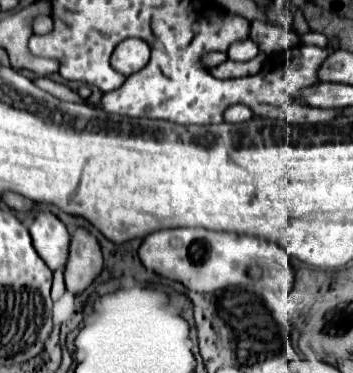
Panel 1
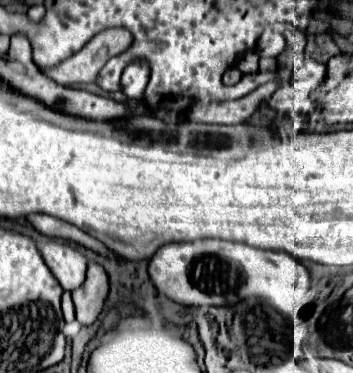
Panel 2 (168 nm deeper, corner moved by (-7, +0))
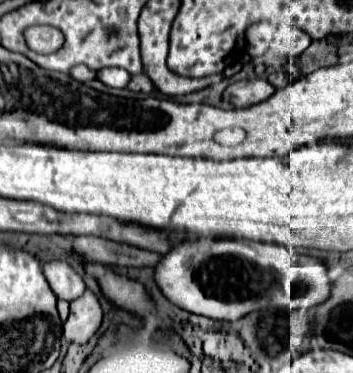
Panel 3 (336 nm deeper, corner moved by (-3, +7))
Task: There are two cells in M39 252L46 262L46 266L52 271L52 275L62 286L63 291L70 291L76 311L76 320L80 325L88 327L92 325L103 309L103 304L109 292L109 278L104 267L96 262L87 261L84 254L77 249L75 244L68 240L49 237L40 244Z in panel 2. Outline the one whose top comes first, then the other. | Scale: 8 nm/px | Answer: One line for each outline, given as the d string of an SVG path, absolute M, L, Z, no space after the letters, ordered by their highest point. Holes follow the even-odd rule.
M49 237L40 244L39 252L63 291L72 292L84 282L87 258L71 241Z
M87 261L84 282L72 290L72 301L76 311L76 320L80 325L92 325L103 309L109 292L109 278L104 267L96 262Z

